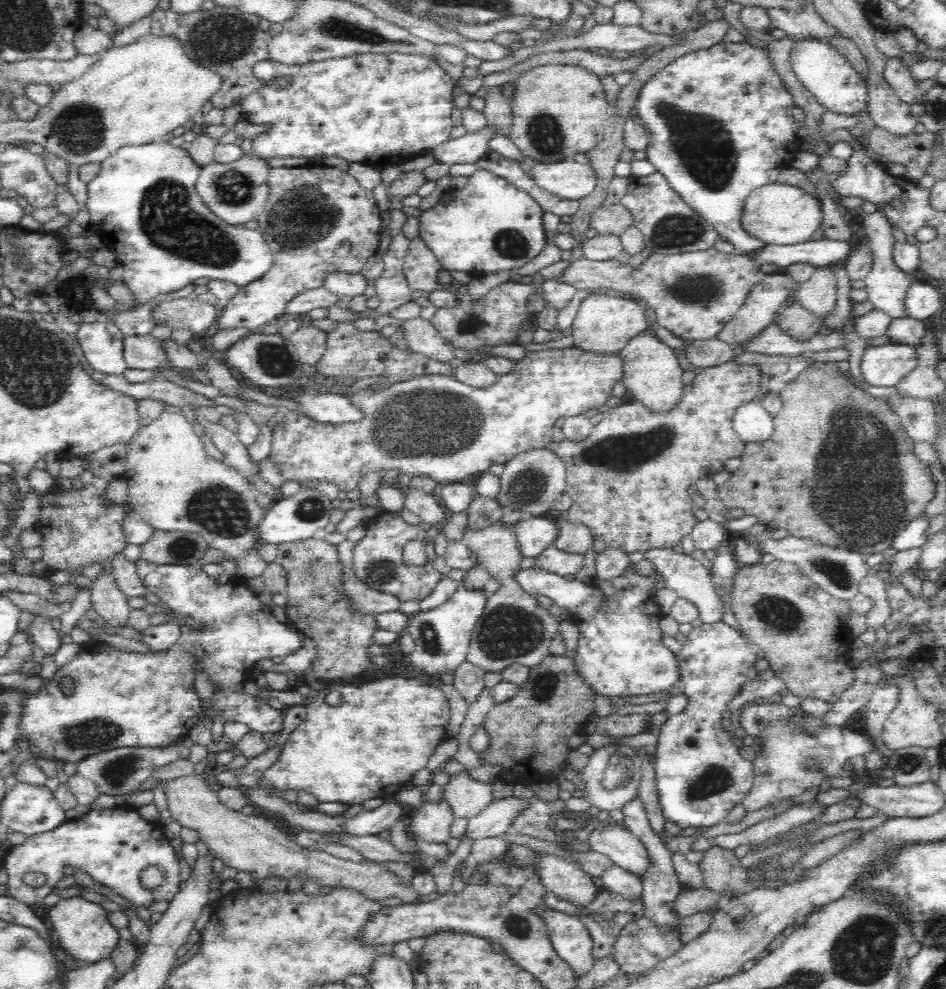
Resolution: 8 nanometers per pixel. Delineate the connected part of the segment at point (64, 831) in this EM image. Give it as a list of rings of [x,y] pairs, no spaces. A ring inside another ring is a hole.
[[[117,808],[91,809],[85,816],[75,820],[67,820],[64,824],[40,834],[28,837],[21,845],[16,845],[9,852],[8,856],[3,859],[3,866],[8,873],[7,894],[9,897],[16,899],[26,905],[36,904],[42,901],[52,892],[58,881],[63,877],[63,869],[71,866],[74,870],[83,870],[89,874],[95,882],[100,882],[104,886],[111,888],[116,894],[130,900],[136,906],[146,906],[157,900],[172,900],[181,886],[180,869],[177,854],[168,838],[164,836],[164,831],[160,821],[150,822],[144,820],[138,811],[122,810]],[[156,866],[163,872],[162,882],[153,889],[148,889],[140,883],[140,872]],[[26,872],[42,872],[46,876],[46,882],[40,887],[31,887],[22,880]]]

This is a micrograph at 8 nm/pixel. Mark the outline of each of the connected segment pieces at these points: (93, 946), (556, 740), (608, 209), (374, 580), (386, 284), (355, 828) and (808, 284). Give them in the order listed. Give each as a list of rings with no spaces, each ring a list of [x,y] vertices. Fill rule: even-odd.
[[[79,896],[61,898],[50,909],[48,918],[52,924],[51,930],[54,930],[60,942],[59,946],[66,950],[66,954],[82,962],[92,964],[105,956],[110,957],[118,944],[118,929],[110,924],[108,911],[100,903],[94,903]]]
[[[566,655],[560,657],[549,656],[538,666],[529,670],[528,680],[519,687],[518,694],[490,708],[484,729],[490,737],[489,747],[480,755],[480,766],[486,764],[498,764],[502,766],[501,775],[511,774],[513,779],[507,778],[507,782],[530,786],[533,783],[549,781],[559,778],[558,772],[566,764],[565,760],[571,748],[567,745],[567,737],[572,734],[584,734],[584,727],[590,717],[595,715],[594,699],[596,696],[594,687],[587,686],[577,672],[573,670],[573,660]]]
[[[615,177],[608,186],[607,196],[602,204],[594,210],[590,226],[598,235],[614,234],[620,237],[634,224],[634,217],[622,204],[622,197],[628,189],[630,177]]]
[[[385,513],[379,518],[375,518],[374,522],[372,521],[372,525],[369,525],[366,529],[366,534],[362,537],[362,540],[359,540],[356,546],[354,546],[353,569],[356,577],[373,590],[388,592],[396,596],[401,603],[406,602],[406,600],[418,600],[421,602],[426,596],[429,596],[430,592],[434,590],[436,584],[438,584],[442,578],[441,574],[432,567],[432,561],[437,557],[434,552],[434,538],[430,539],[426,535],[426,531],[419,525],[406,523],[400,516],[400,513]],[[410,540],[421,540],[425,544],[427,560],[422,566],[408,566],[404,564],[403,548]]]
[[[389,209],[388,213],[392,242],[383,256],[382,274],[373,282],[375,295],[380,299],[380,304],[375,309],[364,308],[359,318],[376,318],[382,314],[389,314],[413,299],[412,290],[403,273],[403,260],[409,248],[409,240],[405,238],[403,232],[408,214],[402,213],[400,209]]]
[[[385,802],[372,810],[362,810],[348,817],[342,824],[342,831],[356,836],[378,835],[381,830],[390,829],[398,818],[405,818],[400,802]]]
[[[818,267],[810,280],[799,283],[796,300],[808,312],[828,318],[836,306],[837,280],[834,273],[828,267]]]

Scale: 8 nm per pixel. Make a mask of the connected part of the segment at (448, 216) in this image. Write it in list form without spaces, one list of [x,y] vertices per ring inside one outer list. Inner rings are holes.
[[[477,170],[472,176],[469,177],[468,184],[466,184],[464,189],[449,190],[446,191],[442,198],[427,211],[424,211],[418,218],[421,240],[426,242],[427,247],[431,253],[438,259],[438,262],[442,265],[442,268],[446,270],[454,270],[454,272],[484,272],[484,274],[490,274],[490,272],[511,272],[514,276],[519,268],[522,268],[524,264],[528,264],[530,260],[534,260],[542,250],[547,246],[547,237],[542,223],[542,216],[544,216],[543,208],[530,197],[528,193],[515,188],[512,184],[509,184],[506,180],[495,176],[492,172]]]

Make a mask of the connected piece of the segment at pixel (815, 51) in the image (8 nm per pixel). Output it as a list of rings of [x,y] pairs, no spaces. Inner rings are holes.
[[[820,40],[795,43],[789,59],[797,79],[817,98],[817,102],[825,111],[858,116],[867,109],[868,87],[864,83],[864,77],[832,44]]]

